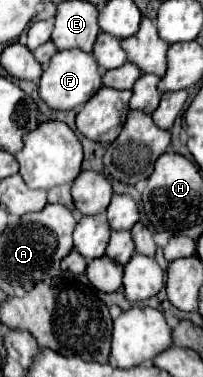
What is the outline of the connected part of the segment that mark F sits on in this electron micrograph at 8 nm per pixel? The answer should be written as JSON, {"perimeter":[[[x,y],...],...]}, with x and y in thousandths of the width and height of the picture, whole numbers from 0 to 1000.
{"perimeter":[[[300,133],[261,149],[192,212],[192,255],[261,292],[360,292],[409,281],[498,233],[498,196],[468,154],[409,133]]]}

